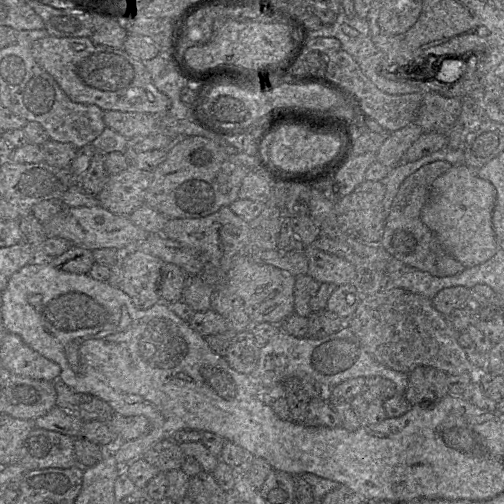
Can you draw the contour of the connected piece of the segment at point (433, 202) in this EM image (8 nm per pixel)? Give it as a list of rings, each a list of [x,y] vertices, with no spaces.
[[[466,164],[453,165],[433,182],[429,199],[421,212],[421,220],[435,234],[446,252],[465,268],[470,268],[488,261],[499,249],[492,225],[495,203],[496,189],[491,182],[480,178],[477,170]]]

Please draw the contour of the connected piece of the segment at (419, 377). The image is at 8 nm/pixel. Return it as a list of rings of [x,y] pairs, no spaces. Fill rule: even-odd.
[[[418,366],[408,375],[404,393],[410,405],[432,404],[449,394],[448,374],[431,366]]]

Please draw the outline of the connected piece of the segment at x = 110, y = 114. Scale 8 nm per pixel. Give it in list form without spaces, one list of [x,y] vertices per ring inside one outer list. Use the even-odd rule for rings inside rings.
[[[107,110],[103,112],[106,127],[127,139],[137,135],[158,134],[157,118],[149,113]]]

